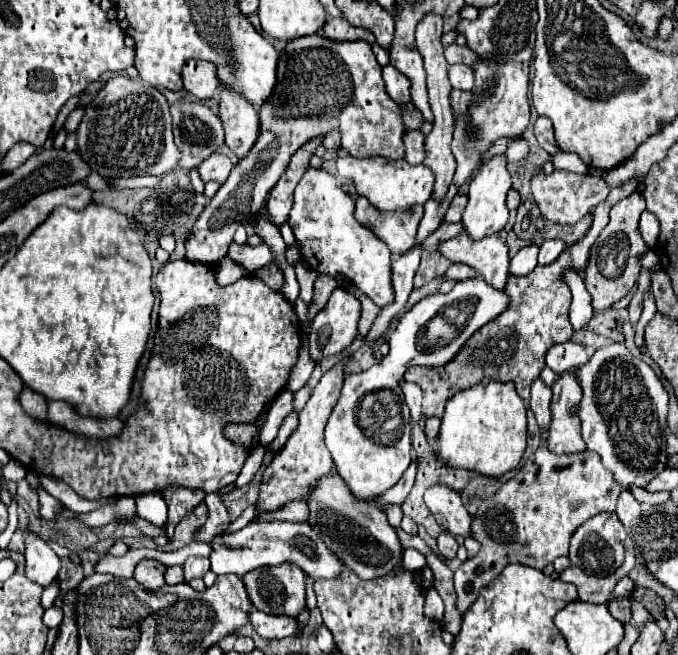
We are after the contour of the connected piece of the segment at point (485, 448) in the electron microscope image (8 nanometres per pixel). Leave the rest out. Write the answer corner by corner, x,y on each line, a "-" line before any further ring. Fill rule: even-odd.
488,381
486,385
484,383
478,383
462,393
456,393
448,403
446,403
446,413
442,417
442,425
440,425
440,433
438,433
438,441
440,441
440,457
446,461
446,465
450,467
456,467
456,469
466,469
466,471
476,471
476,473
482,473
482,475
488,475
488,477
500,477
504,475
506,471
518,467
522,455
524,455
524,449
526,449
526,439
528,439
528,433
526,433
526,403
522,401
522,397
516,393
514,389
514,383
508,381
508,383
502,383
502,381

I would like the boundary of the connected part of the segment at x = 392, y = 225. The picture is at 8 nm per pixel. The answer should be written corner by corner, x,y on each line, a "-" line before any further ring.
358,197
354,205
354,217
360,221
360,225
372,229
378,239
388,243
388,249
394,255
400,255
414,243
422,209
418,209
414,217
398,217
398,213
390,213
390,217
386,217
386,213
378,213
378,209
374,209
366,197

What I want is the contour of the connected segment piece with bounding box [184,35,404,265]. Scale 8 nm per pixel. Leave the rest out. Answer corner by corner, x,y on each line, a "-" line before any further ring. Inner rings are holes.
322,35
300,37
286,45
278,63
274,97
260,109
262,135
246,161
238,161
226,183
194,223
184,243
188,261
216,265
226,257
236,229
248,225
260,213
268,191
288,167
292,153
318,135
338,129
342,133
342,147
352,157
390,157
392,161
404,157
400,107
388,97
382,67
368,43
352,41
338,45
326,41

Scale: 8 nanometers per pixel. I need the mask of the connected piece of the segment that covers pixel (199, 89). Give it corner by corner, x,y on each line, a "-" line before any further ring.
188,61
182,67
182,81
184,81
182,89
200,101
210,99
218,89
214,65
206,61

